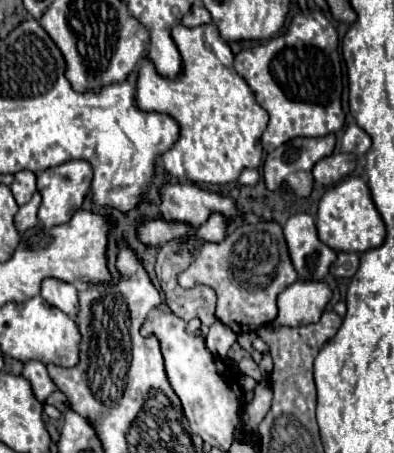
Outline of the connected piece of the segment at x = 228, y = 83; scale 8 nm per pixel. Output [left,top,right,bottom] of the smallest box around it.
[137,23,267,185]

